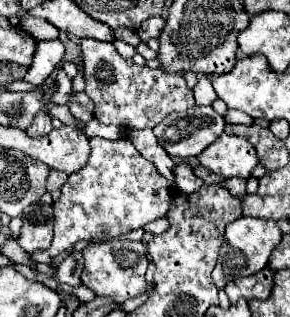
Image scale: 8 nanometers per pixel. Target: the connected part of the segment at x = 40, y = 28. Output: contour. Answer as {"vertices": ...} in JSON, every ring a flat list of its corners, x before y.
{"vertices":[[25,16,21,20,19,28,23,28,29,36,33,36,37,40,53,40,59,34,59,30,53,24,49,24,43,18,35,18,35,16]]}

